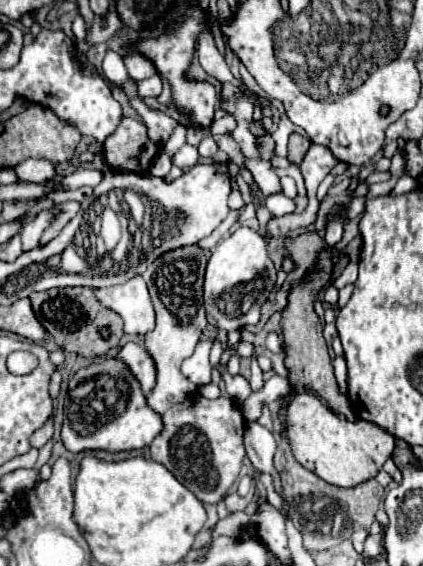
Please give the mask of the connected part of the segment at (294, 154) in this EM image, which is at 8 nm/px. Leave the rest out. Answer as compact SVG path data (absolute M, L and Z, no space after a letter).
M292 133L290 143L288 143L288 161L294 165L300 165L308 149L310 149L310 141L298 133Z

